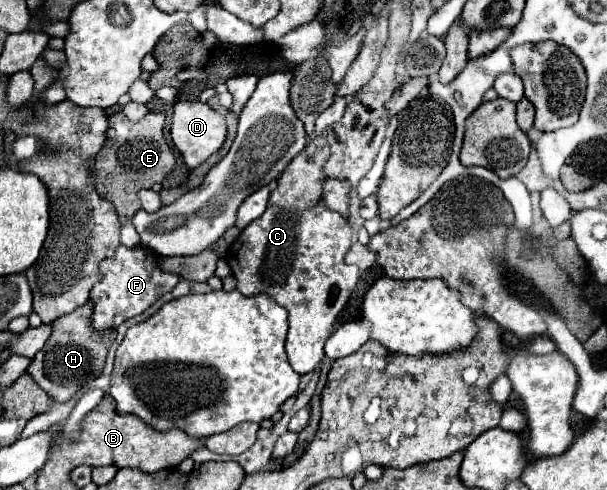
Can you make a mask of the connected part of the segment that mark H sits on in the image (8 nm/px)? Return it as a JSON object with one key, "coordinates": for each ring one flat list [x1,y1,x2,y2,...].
{"coordinates":[[88,300,84,306,80,306,74,312,52,322,52,334,46,340,44,348,30,362,28,374,56,402,66,402,80,388,84,388,90,380,94,380,102,374,104,360,106,360,112,340,114,340,112,330,98,332,92,328,92,300]]}

